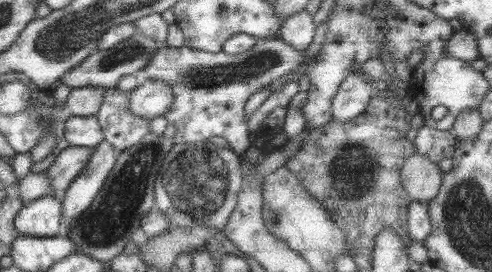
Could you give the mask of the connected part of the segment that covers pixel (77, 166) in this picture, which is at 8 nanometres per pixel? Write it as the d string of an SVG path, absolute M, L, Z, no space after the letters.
M66 147L60 151L52 164L44 170L44 176L51 189L51 196L58 201L62 201L66 188L72 183L74 177L82 171L90 157L92 149L84 147Z

